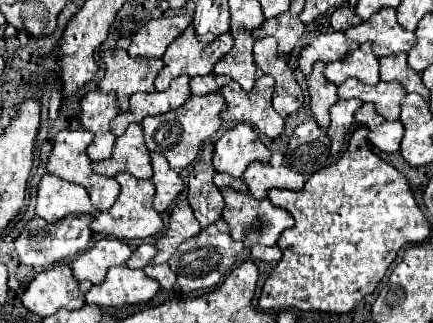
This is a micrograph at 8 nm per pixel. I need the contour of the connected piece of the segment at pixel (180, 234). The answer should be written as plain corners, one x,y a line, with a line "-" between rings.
178,203
170,213
168,229
156,241
158,253
152,259
152,263
166,263
182,241
186,241
198,233
200,233
200,225
196,223
196,219
192,215
192,207
188,203

